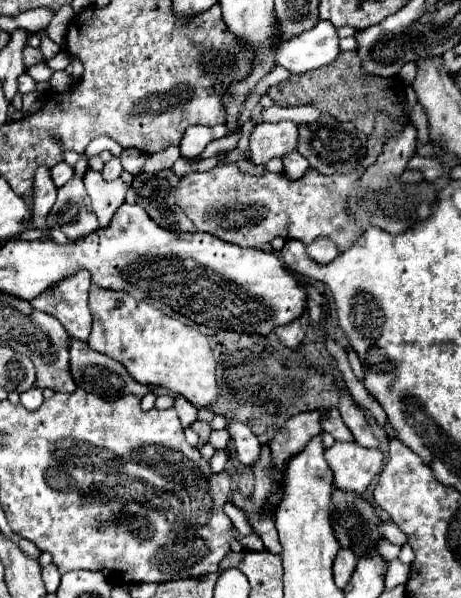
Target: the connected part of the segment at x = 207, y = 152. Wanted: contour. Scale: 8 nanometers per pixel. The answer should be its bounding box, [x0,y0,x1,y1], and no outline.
[197,132,241,160]

